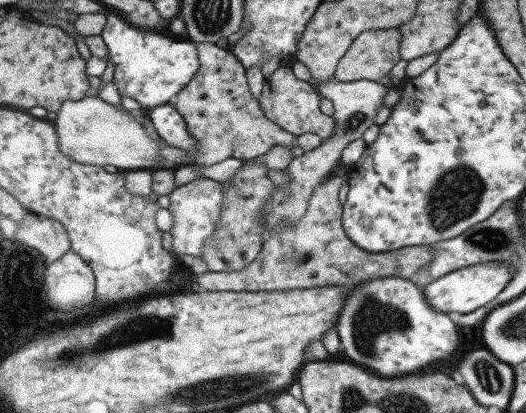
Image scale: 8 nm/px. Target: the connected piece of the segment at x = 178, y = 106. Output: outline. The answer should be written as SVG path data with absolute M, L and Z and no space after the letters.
M195 42L199 68L196 75L184 86L172 100L173 108L182 116L186 129L193 141L196 141L195 163L198 166L209 166L230 157L250 160L268 152L270 148L282 146L291 148L295 137L264 117L257 99L249 90L245 70L229 49L219 48L213 43Z

